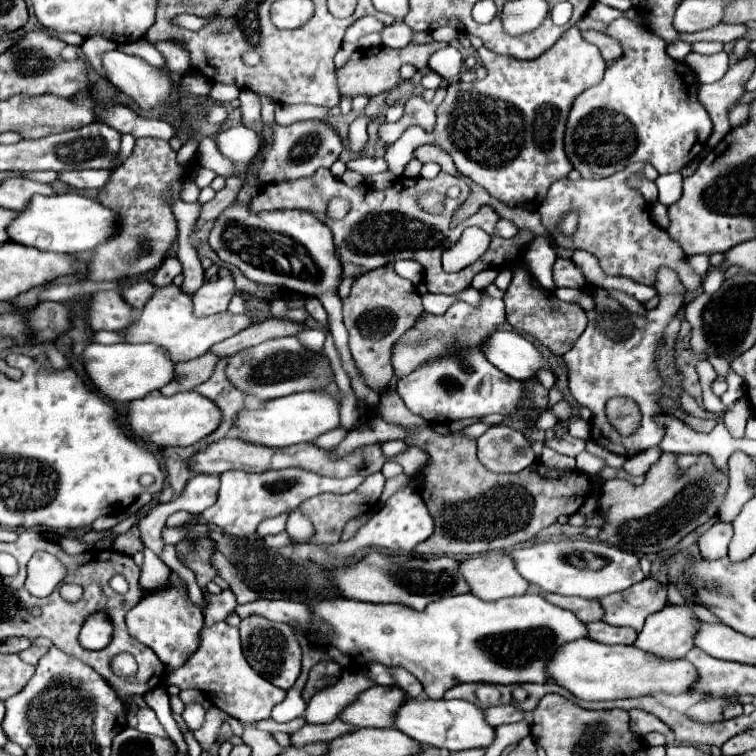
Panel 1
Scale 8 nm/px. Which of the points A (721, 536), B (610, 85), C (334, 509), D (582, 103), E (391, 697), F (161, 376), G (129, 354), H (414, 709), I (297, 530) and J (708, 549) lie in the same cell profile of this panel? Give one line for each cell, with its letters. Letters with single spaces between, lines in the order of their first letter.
A J
B D
C
E
F G
H
I

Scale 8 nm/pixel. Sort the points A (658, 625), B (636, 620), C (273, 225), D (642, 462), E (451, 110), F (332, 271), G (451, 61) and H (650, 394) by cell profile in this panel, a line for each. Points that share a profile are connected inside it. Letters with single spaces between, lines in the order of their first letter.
A
B
C F
D
E
G
H

